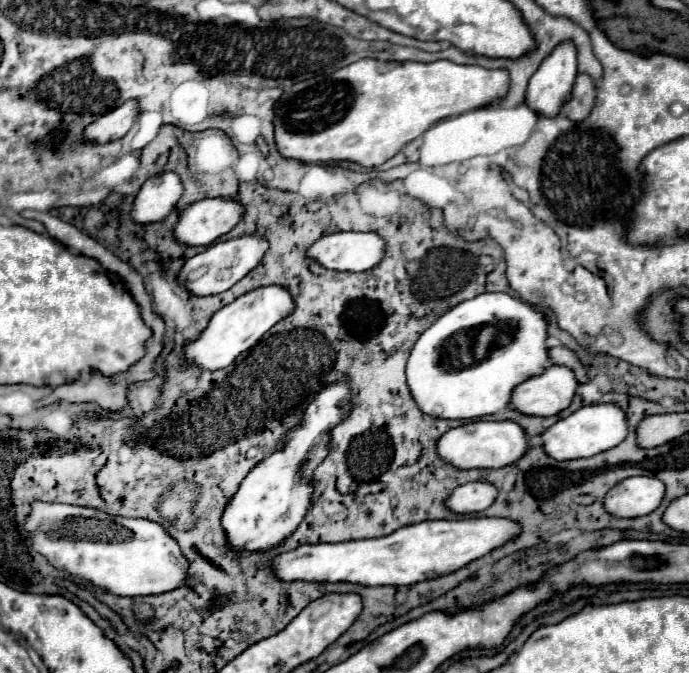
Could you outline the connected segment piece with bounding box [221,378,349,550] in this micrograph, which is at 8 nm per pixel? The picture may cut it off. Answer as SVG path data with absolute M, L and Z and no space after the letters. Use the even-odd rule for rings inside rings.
M345 378L337 384L323 386L315 396L313 404L307 406L303 424L287 434L285 448L275 452L271 458L267 458L247 474L221 520L233 548L269 550L299 526L313 492L311 472L327 456L327 432L347 414L347 406L341 406L341 400L345 400L347 396L349 388ZM299 464L307 466L303 468L303 480L295 484L293 474Z

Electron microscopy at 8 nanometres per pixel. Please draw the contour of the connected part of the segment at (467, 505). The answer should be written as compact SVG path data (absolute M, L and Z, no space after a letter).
M469 482L455 488L455 492L447 496L445 506L455 514L473 514L489 508L495 498L497 498L495 486L487 482Z

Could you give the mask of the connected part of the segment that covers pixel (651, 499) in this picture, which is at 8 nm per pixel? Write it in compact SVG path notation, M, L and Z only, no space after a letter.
M635 476L621 480L607 492L603 506L615 518L637 518L651 514L665 494L665 484L651 476Z

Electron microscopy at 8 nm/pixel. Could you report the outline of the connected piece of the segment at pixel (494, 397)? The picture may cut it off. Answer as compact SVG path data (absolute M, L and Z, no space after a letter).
M505 292L483 294L463 304L457 304L443 314L429 330L425 330L411 350L407 362L407 386L417 408L435 418L445 420L471 420L495 414L509 406L511 390L523 380L541 374L551 366L547 356L547 320L531 304L513 298Z

